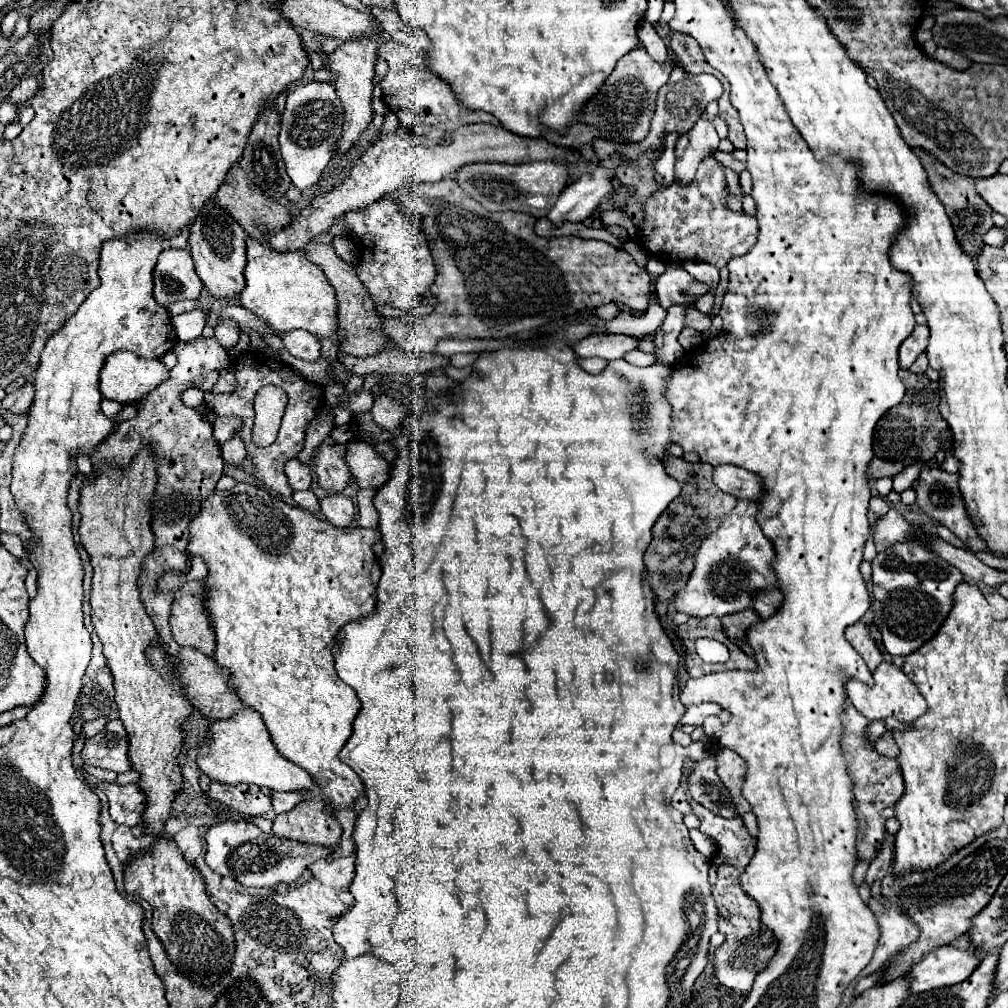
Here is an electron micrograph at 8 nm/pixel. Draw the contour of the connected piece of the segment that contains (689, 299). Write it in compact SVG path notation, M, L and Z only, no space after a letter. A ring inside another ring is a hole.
M667 268L655 284L655 292L663 308L669 308L673 304L693 304L695 298L705 294L707 290L707 284L695 280L683 268Z

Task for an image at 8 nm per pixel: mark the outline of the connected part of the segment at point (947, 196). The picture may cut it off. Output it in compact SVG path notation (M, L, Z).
M913 148L913 150L915 150L915 154L921 158L921 162L925 166L925 172L929 176L933 192L937 194L937 198L941 200L941 204L947 210L947 216L949 216L949 220L953 224L957 242L961 244L961 248L963 248L963 252L967 256L977 260L981 250L983 250L983 244L985 244L983 234L987 234L987 230L993 226L993 218L991 218L993 208L979 196L979 192L975 192L975 180L971 180L967 176L961 176L957 172L951 172L945 164L941 164L939 160L935 160L931 154L927 154L921 148Z

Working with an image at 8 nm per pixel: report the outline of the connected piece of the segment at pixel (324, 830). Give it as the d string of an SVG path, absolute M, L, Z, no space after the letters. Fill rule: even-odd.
M311 798L303 800L299 808L279 814L273 820L273 830L277 838L295 840L303 844L319 844L327 848L337 848L341 840L341 826L337 818L329 812L325 800Z

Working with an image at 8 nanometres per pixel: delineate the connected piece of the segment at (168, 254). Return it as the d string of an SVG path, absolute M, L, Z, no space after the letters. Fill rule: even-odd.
M173 248L161 252L153 270L153 284L153 298L161 306L169 306L187 298L197 298L203 290L203 282L195 274L191 254L187 250Z

